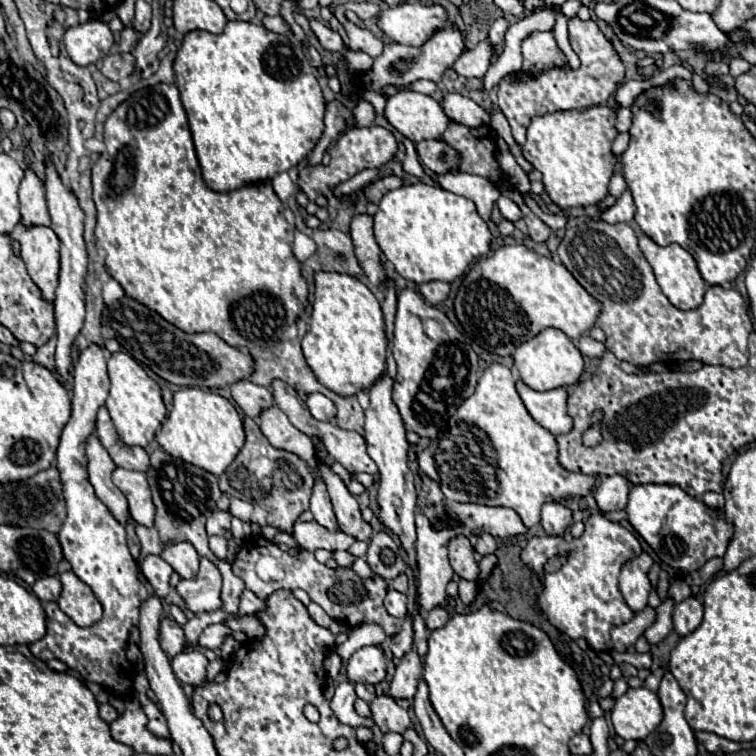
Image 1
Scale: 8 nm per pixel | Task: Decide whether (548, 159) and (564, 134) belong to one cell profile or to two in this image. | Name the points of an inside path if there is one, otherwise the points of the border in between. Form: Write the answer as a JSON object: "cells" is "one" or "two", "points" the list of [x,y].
{"cells":"one","points":[[558,146]]}

